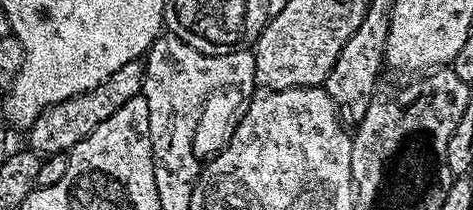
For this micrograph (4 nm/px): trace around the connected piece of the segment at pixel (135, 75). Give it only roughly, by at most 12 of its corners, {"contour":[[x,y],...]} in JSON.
{"contour":[[143,60],[52,105],[29,127],[29,150],[69,153],[124,101],[141,95]]}

